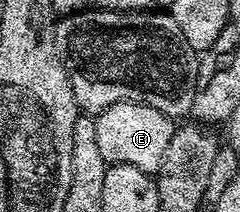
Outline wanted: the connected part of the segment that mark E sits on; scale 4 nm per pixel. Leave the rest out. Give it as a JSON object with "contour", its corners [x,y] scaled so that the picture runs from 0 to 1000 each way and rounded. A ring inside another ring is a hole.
{"contour":[[[479,486],[446,505],[438,524],[413,528],[396,547],[396,580],[413,717],[425,722],[425,741],[450,778],[521,769],[525,778],[558,778],[558,797],[592,797],[621,816],[663,807],[675,778],[675,741],[692,722],[692,684],[708,684],[708,646],[725,613],[721,547],[658,533],[658,514],[642,514],[604,486]]]}

